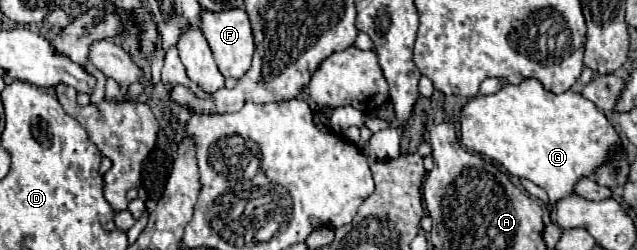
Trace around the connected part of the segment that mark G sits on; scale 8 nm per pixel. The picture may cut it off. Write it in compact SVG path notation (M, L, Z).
M523 79L517 85L505 83L493 95L477 95L469 99L467 105L461 109L459 123L461 143L469 151L501 163L509 171L509 175L529 179L535 185L543 187L551 203L569 195L577 179L593 175L595 167L599 167L599 163L603 163L603 159L607 159L607 155L621 143L621 137L611 125L611 121L589 99L571 89L561 95L555 95L547 91L537 79Z

